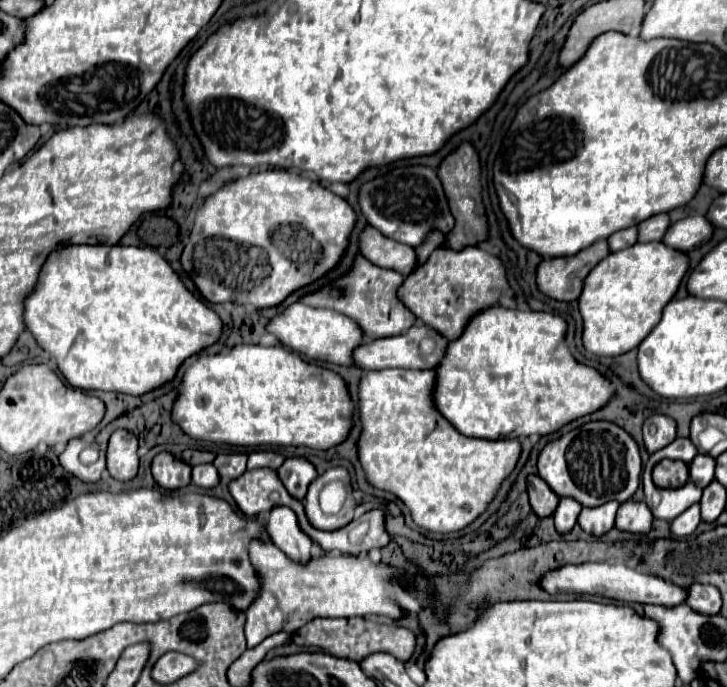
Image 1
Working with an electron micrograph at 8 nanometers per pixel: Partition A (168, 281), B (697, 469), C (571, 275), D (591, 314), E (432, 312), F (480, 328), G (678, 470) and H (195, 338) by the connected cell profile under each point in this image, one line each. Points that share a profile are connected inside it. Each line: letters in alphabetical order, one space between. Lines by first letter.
A H
B
C
D
E
F
G

